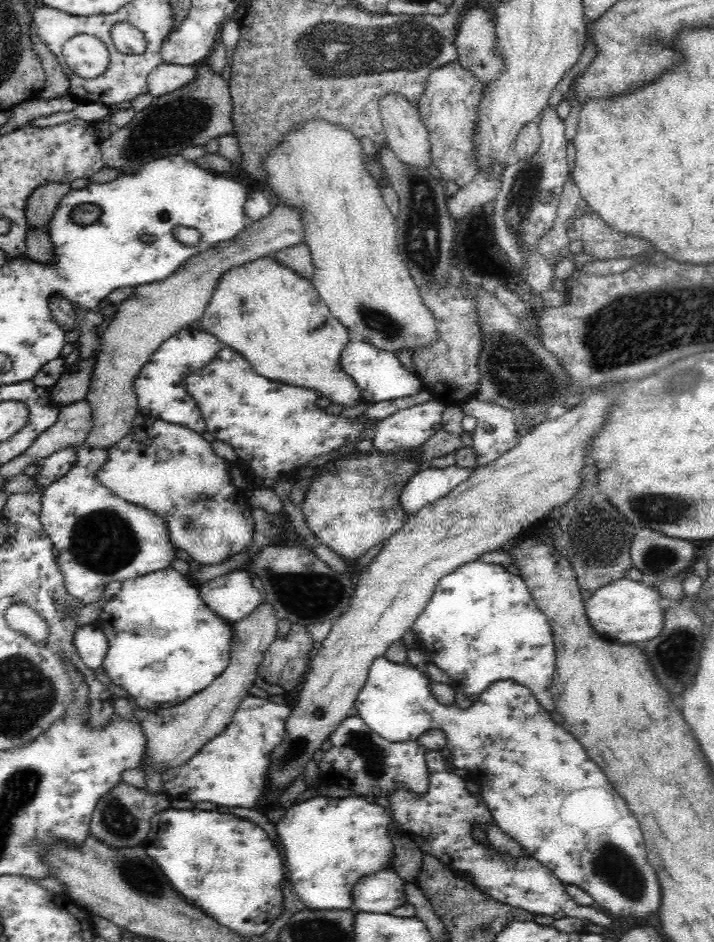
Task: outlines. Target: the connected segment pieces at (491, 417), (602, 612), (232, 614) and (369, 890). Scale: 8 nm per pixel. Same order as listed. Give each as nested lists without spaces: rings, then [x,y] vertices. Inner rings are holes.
[[[474,398],[462,402],[459,406],[466,416],[474,418],[477,426],[473,431],[474,453],[477,456],[477,466],[482,467],[494,462],[502,454],[508,452],[520,441],[518,426],[516,425],[515,414],[492,403],[483,403]]]
[[[620,578],[594,591],[585,602],[585,614],[593,630],[608,640],[645,642],[656,638],[664,626],[665,610],[660,607],[660,593],[642,581]]]
[[[237,569],[226,574],[215,577],[204,584],[198,585],[199,595],[205,604],[216,613],[221,619],[234,622],[240,621],[240,618],[248,617],[256,606],[260,605],[262,594],[260,590],[252,585],[253,575],[244,570]]]
[[[393,869],[362,877],[352,889],[354,910],[391,914],[407,903],[405,882]]]

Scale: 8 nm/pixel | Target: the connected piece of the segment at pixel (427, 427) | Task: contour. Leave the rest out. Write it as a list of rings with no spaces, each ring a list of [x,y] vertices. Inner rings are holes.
[[[438,401],[399,410],[376,426],[373,447],[379,454],[400,454],[418,449],[441,431],[445,406]]]

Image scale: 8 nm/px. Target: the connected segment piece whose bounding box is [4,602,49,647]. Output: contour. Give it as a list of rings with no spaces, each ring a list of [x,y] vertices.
[[[12,602],[12,605],[4,610],[4,621],[8,626],[24,634],[24,637],[32,639],[36,646],[44,647],[47,645],[49,629],[47,623],[37,612],[23,602]]]

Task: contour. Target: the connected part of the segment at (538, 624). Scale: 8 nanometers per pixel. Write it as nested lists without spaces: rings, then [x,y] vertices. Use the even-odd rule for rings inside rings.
[[[478,559],[464,563],[438,580],[432,598],[418,615],[412,631],[418,640],[419,653],[426,658],[425,662],[438,666],[448,674],[472,703],[492,683],[514,681],[530,689],[544,710],[552,711],[555,710],[555,702],[550,694],[550,684],[554,678],[556,649],[552,642],[550,623],[544,616],[519,574],[504,565],[484,563]]]

